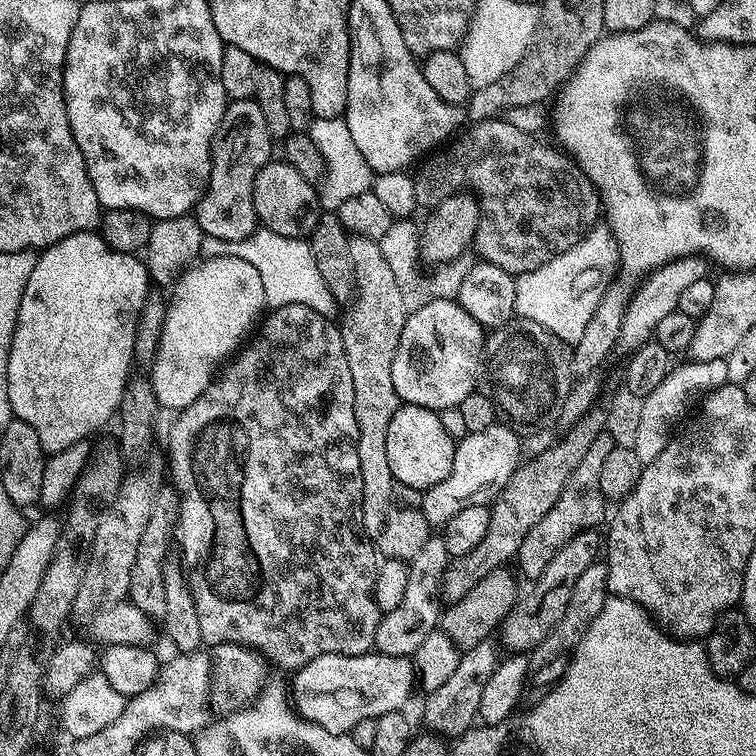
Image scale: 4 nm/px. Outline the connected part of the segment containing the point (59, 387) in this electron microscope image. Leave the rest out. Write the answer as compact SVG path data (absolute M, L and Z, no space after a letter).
M89 230L75 232L62 242L43 249L37 255L36 265L30 273L30 282L26 282L22 294L22 306L18 306L18 326L14 330L14 342L10 346L10 358L8 359L8 393L10 394L10 406L15 419L34 426L38 434L38 442L44 447L45 453L61 452L70 446L74 446L80 440L88 440L95 437L100 427L108 419L117 415L122 398L122 390L126 386L128 377L134 368L132 355L134 354L134 334L136 323L140 321L140 311L150 291L150 279L148 267L139 255L130 252L116 252L104 241L99 231Z

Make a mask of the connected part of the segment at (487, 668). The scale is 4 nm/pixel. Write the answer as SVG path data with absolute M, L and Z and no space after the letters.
M491 639L482 641L478 646L467 649L461 655L454 674L438 690L427 693L424 704L424 724L429 733L441 738L459 738L477 723L482 702L482 689L490 682L498 663L498 648Z

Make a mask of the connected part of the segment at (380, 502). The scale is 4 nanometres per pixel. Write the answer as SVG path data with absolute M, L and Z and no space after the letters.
M353 237L350 239L350 259L354 261L354 291L346 308L348 313L345 314L344 321L339 321L338 327L346 346L346 362L350 362L350 374L354 378L358 462L364 487L362 522L368 535L376 538L384 529L384 522L394 506L394 481L390 474L390 462L386 459L386 429L390 426L390 418L394 418L394 414L400 409L402 401L394 390L390 366L394 366L394 350L398 350L398 342L402 338L410 308L409 305L404 305L404 292L400 289L401 277L390 270L377 241Z

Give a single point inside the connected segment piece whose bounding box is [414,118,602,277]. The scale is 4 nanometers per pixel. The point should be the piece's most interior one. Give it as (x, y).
(535, 203)

